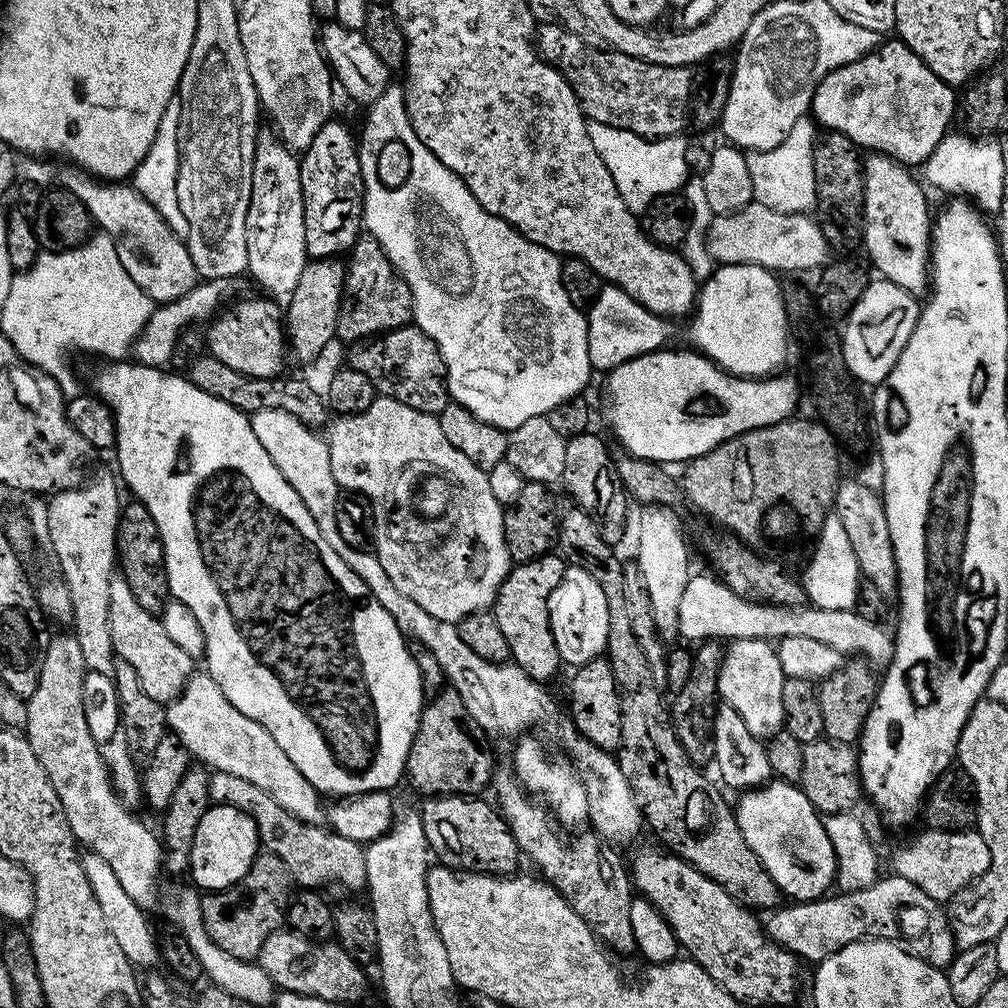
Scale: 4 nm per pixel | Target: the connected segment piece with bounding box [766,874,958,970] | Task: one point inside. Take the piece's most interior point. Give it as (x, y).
(892, 908)

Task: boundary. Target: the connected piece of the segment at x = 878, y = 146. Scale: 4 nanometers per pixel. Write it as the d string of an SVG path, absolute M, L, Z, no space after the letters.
M888 39L868 55L821 76L820 84L812 95L810 112L821 129L846 134L846 138L850 138L861 150L871 150L891 160L899 160L905 166L920 166L930 158L930 154L934 154L938 142L948 135L948 123L958 112L958 96L952 93L955 92L953 85L938 78L938 74L934 74L934 70L930 70L930 66L926 66L926 62L922 62L922 58L914 54L914 50L910 50L903 40Z

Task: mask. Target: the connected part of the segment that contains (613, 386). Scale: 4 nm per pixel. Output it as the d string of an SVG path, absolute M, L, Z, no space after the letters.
M657 350L647 352L641 356L629 356L626 362L622 362L616 368L607 373L608 381L604 384L604 416L608 419L608 424L612 427L612 432L616 435L618 443L624 447L623 451L627 455L635 456L638 460L651 460L652 463L661 466L668 464L680 464L704 456L708 451L714 450L720 443L740 435L754 428L767 427L770 424L777 424L783 420L793 419L797 415L796 407L800 404L800 384L792 376L780 376L772 374L767 378L745 378L743 376L733 376L732 373L724 371L716 365L713 360L701 354L699 351L692 352L668 352L669 350Z

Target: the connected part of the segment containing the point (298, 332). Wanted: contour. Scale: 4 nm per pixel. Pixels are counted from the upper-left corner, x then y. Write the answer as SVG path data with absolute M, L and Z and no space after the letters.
M312 258L307 261L294 286L288 304L286 332L290 337L290 352L300 360L312 360L331 340L337 339L336 323L344 299L346 264L340 258Z

